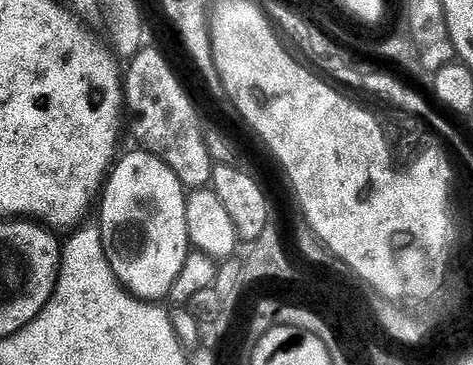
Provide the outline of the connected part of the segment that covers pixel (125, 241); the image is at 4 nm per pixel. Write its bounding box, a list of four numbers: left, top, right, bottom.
[99,150,191,301]

